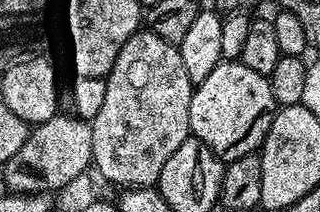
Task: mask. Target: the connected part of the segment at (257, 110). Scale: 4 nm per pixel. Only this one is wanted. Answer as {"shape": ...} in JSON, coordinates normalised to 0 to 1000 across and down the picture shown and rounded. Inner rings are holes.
{"shape":[[[697,278],[650,373],[609,396],[594,509],[594,618],[684,750],[716,769],[816,708],[872,509],[847,368],[834,349],[788,335],[788,316],[750,278]]]}

